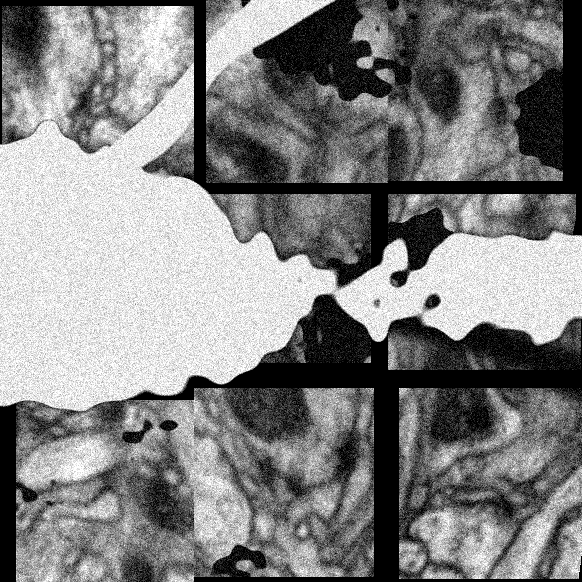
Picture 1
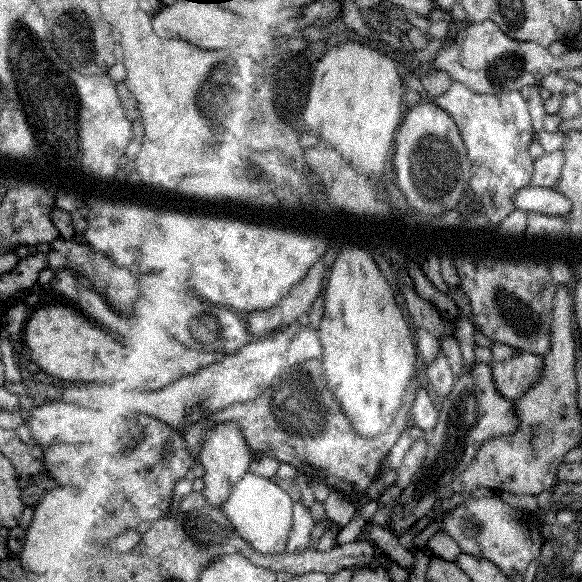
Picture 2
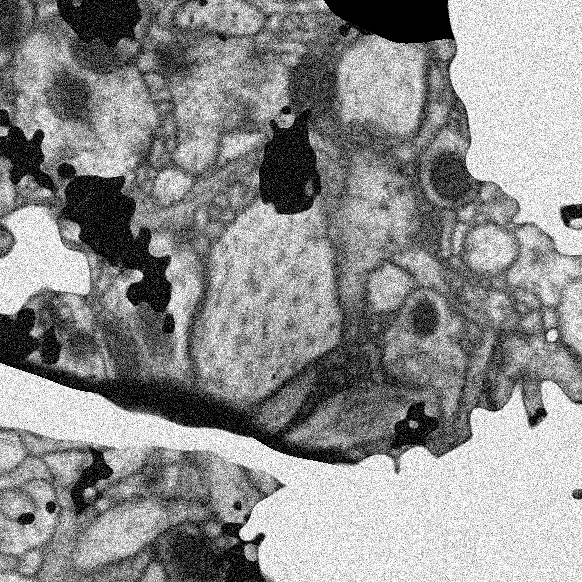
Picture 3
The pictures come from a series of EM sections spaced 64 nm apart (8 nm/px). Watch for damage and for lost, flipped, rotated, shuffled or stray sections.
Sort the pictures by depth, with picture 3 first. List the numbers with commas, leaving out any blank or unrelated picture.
3, 1, 2

